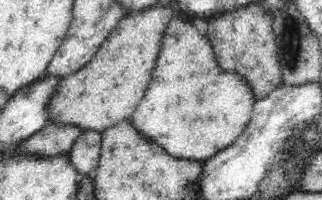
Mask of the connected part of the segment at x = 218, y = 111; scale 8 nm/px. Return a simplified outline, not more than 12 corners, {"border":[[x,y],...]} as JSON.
{"border":[[175,17],[129,119],[169,156],[235,142],[255,97]]}

